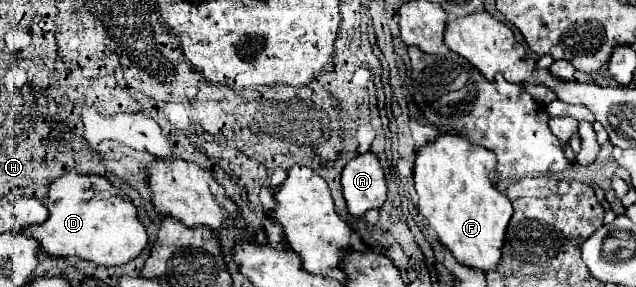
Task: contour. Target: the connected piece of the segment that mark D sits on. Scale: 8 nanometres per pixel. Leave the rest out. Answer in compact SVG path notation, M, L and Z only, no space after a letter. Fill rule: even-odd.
M70 171L50 185L46 207L50 217L40 225L26 227L24 235L36 239L52 257L78 255L96 265L114 267L136 259L148 245L148 233L138 219L136 205L106 177Z

